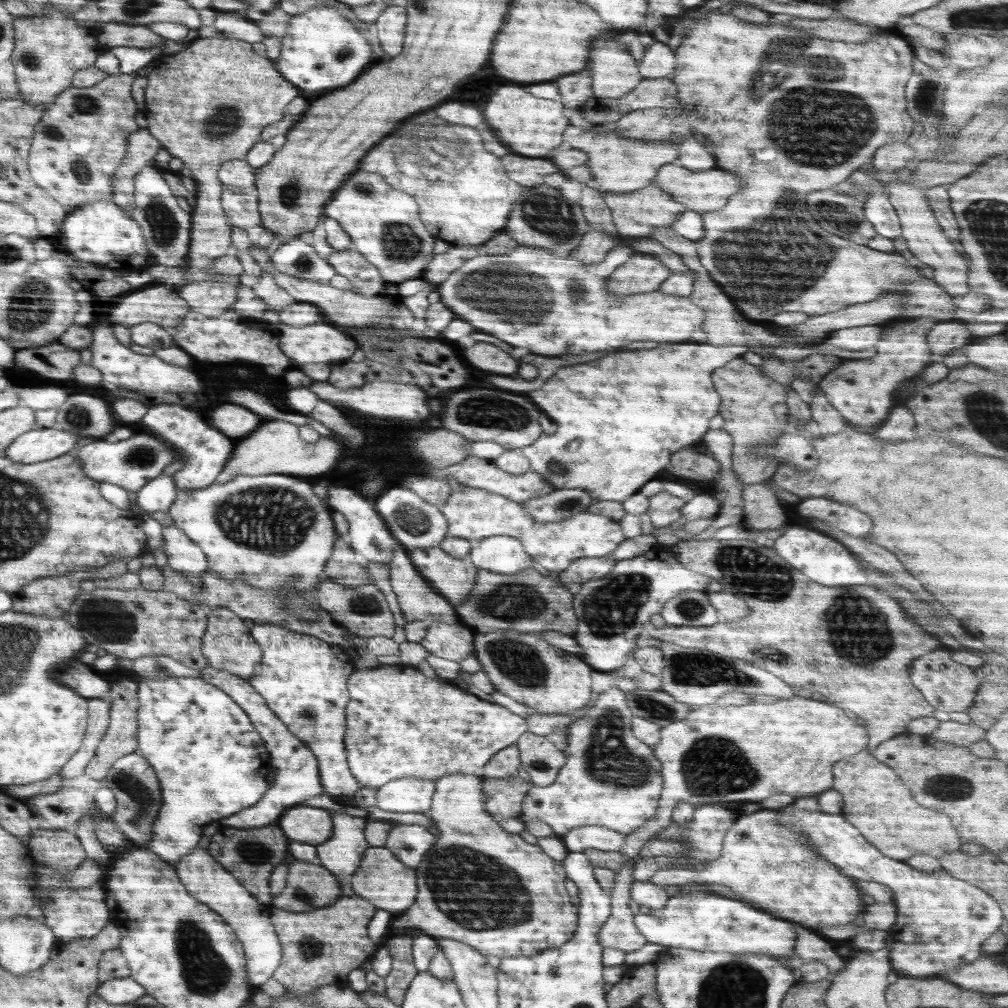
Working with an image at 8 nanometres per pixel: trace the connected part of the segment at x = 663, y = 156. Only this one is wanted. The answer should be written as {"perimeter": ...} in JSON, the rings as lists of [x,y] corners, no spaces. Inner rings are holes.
{"perimeter":[[[582,132],[578,136],[568,136],[570,148],[580,148],[588,154],[588,168],[592,170],[594,180],[600,184],[598,190],[602,196],[606,192],[632,192],[644,186],[652,185],[658,169],[664,164],[674,163],[678,158],[678,148],[670,141],[638,141],[610,132]]]}

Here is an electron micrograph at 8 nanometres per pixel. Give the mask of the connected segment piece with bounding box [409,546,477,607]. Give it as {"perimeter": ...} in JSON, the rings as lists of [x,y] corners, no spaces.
{"perimeter":[[[439,546],[409,551],[419,573],[436,591],[456,607],[462,605],[474,588],[477,568],[465,559],[446,554]]]}

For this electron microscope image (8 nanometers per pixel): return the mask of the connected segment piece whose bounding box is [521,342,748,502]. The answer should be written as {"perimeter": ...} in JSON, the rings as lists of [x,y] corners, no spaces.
{"perimeter":[[[682,342],[682,344],[660,344],[652,350],[628,350],[628,352],[618,352],[618,354],[610,354],[610,356],[602,356],[594,362],[588,362],[588,368],[586,364],[576,364],[576,366],[568,366],[568,368],[562,368],[558,370],[550,380],[546,380],[538,390],[530,392],[528,396],[542,408],[542,412],[546,412],[554,422],[558,422],[560,426],[570,426],[570,438],[548,438],[542,440],[540,438],[540,444],[538,441],[534,441],[531,445],[525,446],[522,449],[522,454],[529,462],[529,470],[535,473],[541,474],[544,479],[552,485],[554,489],[563,488],[583,488],[590,493],[591,498],[598,500],[616,501],[622,502],[627,498],[630,498],[634,493],[638,492],[646,482],[650,479],[654,479],[656,474],[665,475],[665,467],[670,463],[670,454],[674,450],[680,450],[692,442],[702,441],[700,438],[706,434],[708,430],[708,424],[710,424],[710,418],[718,414],[718,406],[720,406],[720,396],[716,394],[716,388],[714,384],[710,382],[710,374],[714,368],[720,368],[724,366],[726,362],[734,360],[736,356],[748,352],[744,346],[710,346],[710,344],[692,344],[692,342]]]}

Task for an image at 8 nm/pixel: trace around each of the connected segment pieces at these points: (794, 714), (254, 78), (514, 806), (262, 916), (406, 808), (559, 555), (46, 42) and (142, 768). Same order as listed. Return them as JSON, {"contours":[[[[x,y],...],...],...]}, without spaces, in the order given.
{"contours":[[[[801,696],[778,699],[778,702],[772,702],[772,704],[746,704],[746,706],[720,708],[712,703],[692,707],[684,720],[677,720],[661,727],[660,740],[654,746],[653,751],[661,762],[662,798],[658,802],[656,817],[647,821],[644,827],[626,835],[624,845],[621,850],[618,850],[627,856],[626,865],[620,871],[616,871],[615,885],[609,890],[611,913],[606,922],[601,924],[598,945],[603,948],[620,949],[627,953],[640,949],[646,944],[646,938],[635,925],[634,915],[629,907],[630,889],[635,881],[632,873],[639,860],[641,848],[670,826],[670,816],[672,816],[672,810],[676,808],[676,802],[708,805],[718,804],[718,802],[738,802],[738,800],[764,800],[774,794],[792,794],[794,798],[818,796],[832,789],[832,766],[839,760],[850,758],[867,748],[868,737],[866,727],[858,726],[854,720],[850,720],[844,714],[844,710],[840,710],[836,705]]],[[[224,36],[196,40],[186,50],[178,54],[160,54],[149,64],[145,107],[142,110],[148,120],[147,130],[160,142],[162,148],[166,148],[173,157],[180,158],[183,166],[191,170],[197,186],[196,207],[191,213],[190,249],[186,266],[198,271],[205,270],[220,278],[222,274],[215,272],[211,266],[215,258],[231,253],[232,225],[221,205],[221,194],[226,186],[216,176],[219,166],[226,161],[244,159],[254,144],[261,140],[262,128],[279,121],[284,116],[286,106],[303,92],[283,77],[273,59],[254,54],[252,46],[244,40]]],[[[519,775],[506,778],[484,778],[484,810],[492,818],[499,816],[502,820],[522,818],[522,806],[529,790],[534,786]]],[[[196,846],[190,854],[183,856],[174,865],[174,868],[184,888],[198,902],[210,906],[214,912],[228,922],[228,925],[232,926],[232,930],[236,932],[246,955],[245,969],[249,982],[254,989],[260,987],[274,974],[282,960],[283,950],[274,930],[274,925],[270,922],[271,904],[262,903],[254,898],[253,894],[246,892],[228,870],[222,868],[222,865],[214,861],[214,857],[206,849],[199,846]]],[[[416,777],[397,778],[382,785],[376,793],[376,806],[394,813],[426,813],[435,791],[435,782]]],[[[466,487],[464,490],[452,489],[448,500],[439,509],[448,521],[448,536],[465,538],[471,542],[496,535],[516,537],[523,542],[524,550],[533,560],[554,572],[566,570],[576,558],[606,556],[626,540],[618,521],[607,516],[592,514],[586,510],[556,524],[536,524],[520,503],[472,487]]],[[[52,11],[52,14],[46,14],[45,16],[34,16],[34,17],[15,17],[14,19],[14,30],[18,30],[18,54],[14,54],[14,64],[13,66],[18,66],[18,86],[21,91],[21,98],[31,105],[46,105],[52,104],[56,98],[69,89],[72,86],[73,77],[76,76],[78,72],[82,69],[92,66],[97,60],[97,56],[107,51],[106,46],[102,46],[97,42],[98,29],[90,28],[85,26],[80,26],[74,18],[66,13],[57,13]]],[[[139,752],[127,754],[113,764],[106,781],[102,779],[100,784],[111,788],[118,801],[117,809],[111,816],[114,824],[131,842],[149,845],[152,839],[152,822],[158,819],[158,812],[162,807],[160,783],[150,763]]]]}

